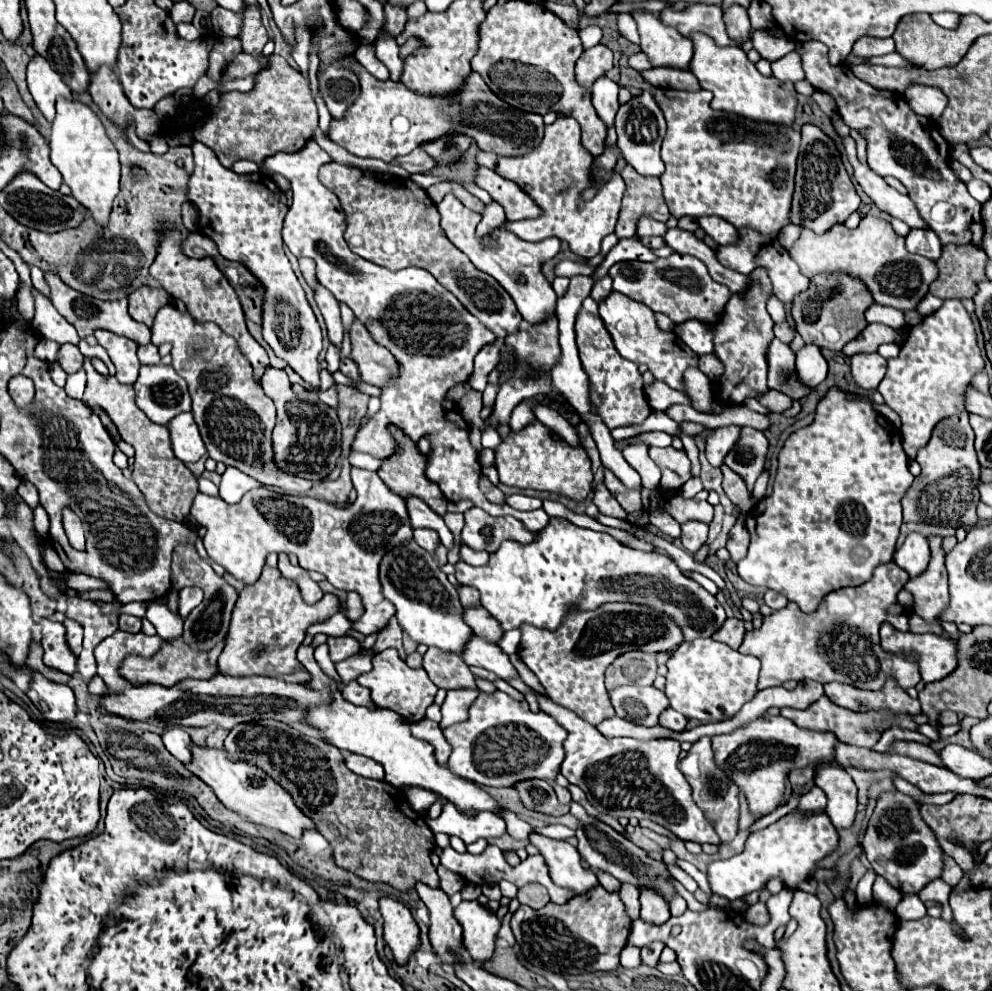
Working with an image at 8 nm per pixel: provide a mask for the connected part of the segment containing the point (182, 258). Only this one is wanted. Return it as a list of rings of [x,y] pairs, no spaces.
[[[166,231],[162,235],[162,243],[158,249],[158,257],[150,267],[150,275],[154,279],[158,279],[162,283],[162,287],[174,295],[176,299],[180,299],[188,313],[196,319],[196,321],[212,321],[216,323],[224,333],[232,335],[242,353],[248,357],[248,361],[254,367],[254,379],[256,383],[260,383],[264,371],[270,367],[270,359],[266,355],[266,351],[256,343],[256,339],[248,333],[246,329],[246,321],[244,321],[244,311],[240,307],[238,295],[232,289],[232,285],[228,283],[228,279],[220,273],[220,269],[216,269],[212,259],[188,259],[182,251],[180,251],[180,233],[178,231]]]

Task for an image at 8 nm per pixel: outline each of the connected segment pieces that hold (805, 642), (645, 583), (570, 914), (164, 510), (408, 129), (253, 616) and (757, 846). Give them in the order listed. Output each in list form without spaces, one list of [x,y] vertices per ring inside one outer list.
[[[890,561],[878,565],[868,583],[828,593],[820,607],[810,615],[802,613],[796,603],[788,603],[784,609],[764,617],[758,629],[752,629],[744,635],[744,641],[738,649],[744,655],[754,655],[760,659],[762,669],[758,689],[762,691],[768,687],[778,687],[790,679],[814,679],[822,685],[840,681],[858,689],[878,691],[884,677],[894,677],[902,689],[916,687],[916,683],[922,679],[916,663],[918,659],[888,653],[878,645],[878,629],[884,621],[890,621],[898,631],[910,631],[910,611],[896,599],[906,581],[908,573]]]
[[[550,519],[538,533],[540,539],[528,547],[512,541],[502,543],[484,567],[472,567],[464,561],[456,563],[458,583],[468,583],[480,591],[480,605],[504,631],[518,629],[522,623],[556,629],[570,607],[590,611],[608,601],[626,601],[668,611],[682,629],[684,641],[694,641],[702,635],[712,637],[726,621],[726,613],[716,597],[696,581],[684,577],[678,565],[658,551],[646,553],[626,547],[608,533],[580,529],[566,519]]]
[[[598,885],[588,893],[572,897],[564,905],[548,903],[538,911],[520,905],[512,915],[512,933],[528,963],[562,975],[580,975],[618,969],[618,955],[626,945],[630,923],[632,919],[628,917],[620,895],[608,893]]]
[[[84,359],[83,369],[86,369],[86,373],[88,373],[88,385],[86,385],[82,401],[88,403],[88,407],[92,407],[92,405],[102,407],[108,413],[108,417],[112,419],[112,423],[118,427],[120,437],[136,449],[132,479],[138,485],[138,489],[142,491],[142,495],[146,497],[148,507],[160,517],[166,517],[172,521],[184,521],[184,517],[190,513],[192,499],[198,493],[198,483],[196,483],[196,477],[190,473],[190,469],[174,457],[172,447],[170,447],[168,429],[164,425],[152,423],[136,407],[132,385],[122,385],[122,383],[118,383],[116,377],[104,379],[102,375],[96,373],[96,369],[90,365],[88,359]]]
[[[358,61],[352,65],[352,71],[360,81],[360,97],[348,107],[342,119],[332,119],[328,137],[356,157],[372,157],[390,163],[424,143],[456,133],[470,137],[480,151],[518,157],[532,151],[544,135],[544,121],[540,115],[508,107],[508,103],[498,99],[474,71],[466,77],[464,85],[448,97],[418,95],[404,83],[392,79],[378,81]]]
[[[264,567],[260,579],[252,585],[246,585],[240,591],[240,597],[236,601],[234,613],[232,613],[232,623],[230,623],[230,631],[226,637],[226,647],[218,657],[218,667],[222,675],[232,675],[232,677],[248,677],[248,675],[268,675],[268,677],[282,677],[286,673],[294,673],[296,669],[300,669],[302,665],[296,659],[296,651],[300,647],[300,643],[306,637],[306,629],[316,623],[316,621],[324,621],[330,615],[334,615],[340,609],[338,597],[326,593],[318,603],[308,605],[304,603],[300,589],[296,587],[296,583],[292,579],[282,577],[282,573],[278,569],[272,567]]]
[[[788,813],[770,827],[756,831],[748,837],[748,845],[740,855],[724,861],[712,861],[706,867],[708,883],[714,895],[728,901],[740,899],[752,891],[760,891],[762,885],[774,877],[780,877],[786,887],[796,887],[808,879],[816,869],[816,861],[830,855],[838,847],[838,833],[826,813],[802,817],[802,813]]]

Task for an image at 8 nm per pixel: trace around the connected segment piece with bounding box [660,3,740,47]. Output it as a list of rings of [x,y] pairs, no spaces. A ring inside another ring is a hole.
[[[696,3],[684,11],[664,9],[660,13],[660,19],[666,25],[672,25],[674,29],[678,29],[684,37],[688,37],[694,31],[700,31],[700,33],[710,35],[714,39],[714,43],[720,47],[728,47],[728,45],[740,47],[740,43],[736,43],[734,39],[728,37],[726,29],[724,29],[724,21],[722,21],[722,9],[718,5]]]

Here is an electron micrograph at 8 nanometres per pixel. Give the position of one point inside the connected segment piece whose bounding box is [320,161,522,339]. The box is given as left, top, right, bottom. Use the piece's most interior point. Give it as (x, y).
(390, 221)

